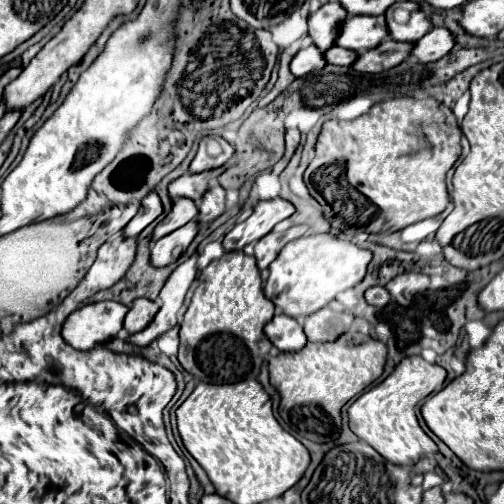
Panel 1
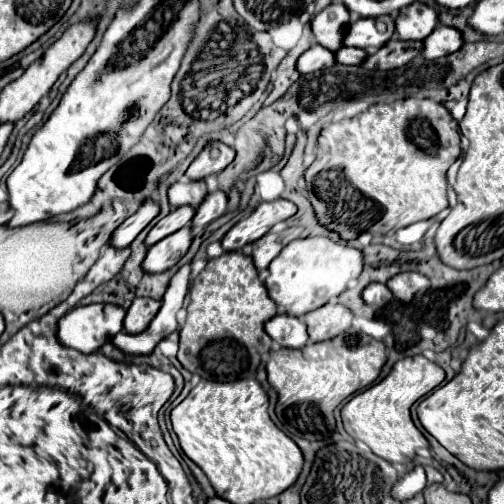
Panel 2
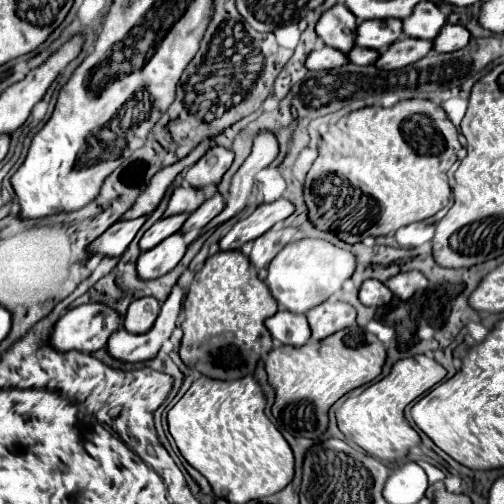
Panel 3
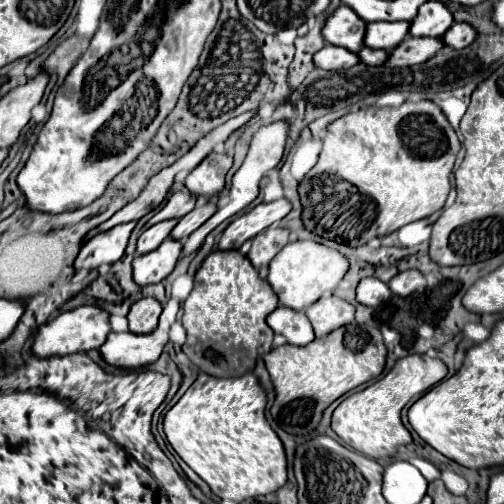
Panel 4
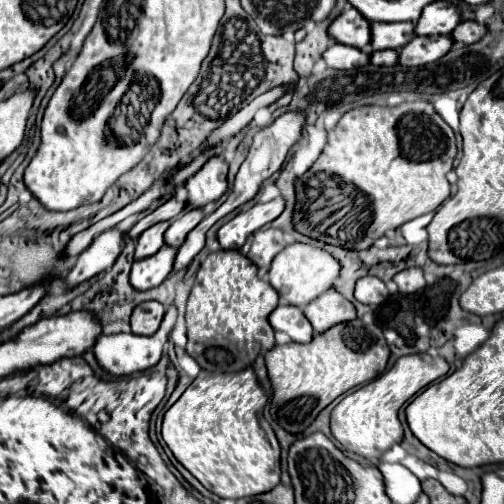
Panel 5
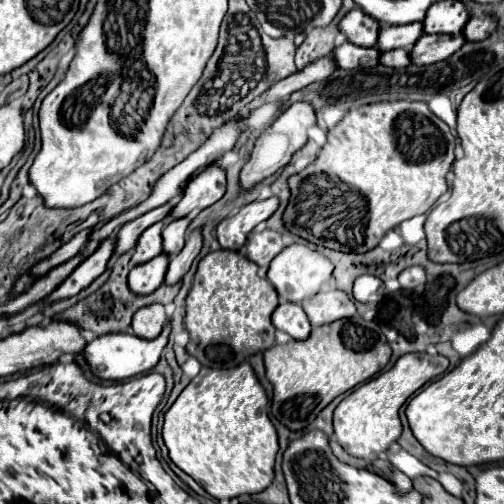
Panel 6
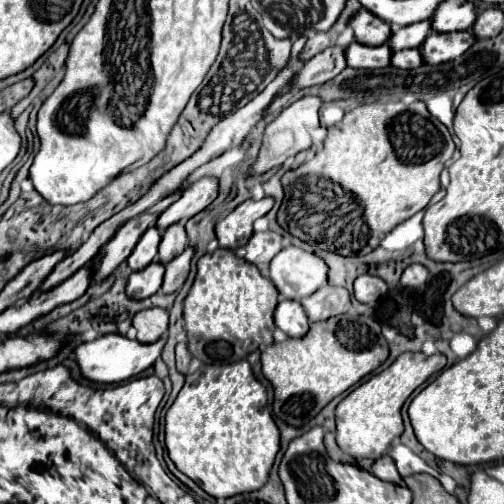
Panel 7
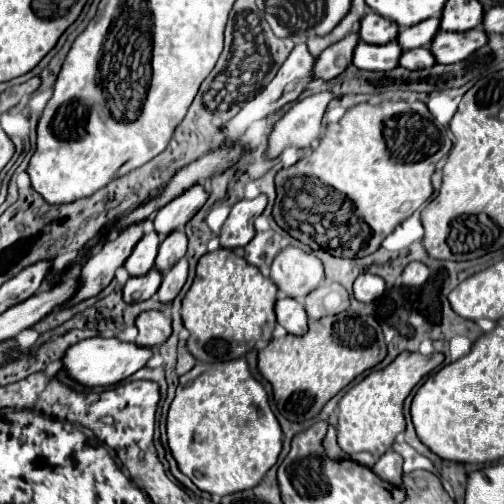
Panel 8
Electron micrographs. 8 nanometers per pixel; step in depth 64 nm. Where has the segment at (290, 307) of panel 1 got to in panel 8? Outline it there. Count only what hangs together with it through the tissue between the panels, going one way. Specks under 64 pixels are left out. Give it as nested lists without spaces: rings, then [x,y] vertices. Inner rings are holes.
[[[288,246],[288,248],[284,248],[284,250],[274,258],[272,270],[270,270],[270,278],[274,280],[274,284],[278,286],[278,290],[280,290],[284,296],[302,300],[308,292],[312,292],[318,284],[322,284],[322,280],[324,280],[324,268],[322,268],[320,260],[318,260],[314,254],[306,254],[306,252],[300,250],[300,248]]]

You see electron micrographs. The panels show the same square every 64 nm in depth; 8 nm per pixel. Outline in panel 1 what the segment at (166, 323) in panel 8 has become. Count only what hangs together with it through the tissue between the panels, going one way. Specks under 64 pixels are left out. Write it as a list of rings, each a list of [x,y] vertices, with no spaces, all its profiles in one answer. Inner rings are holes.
[[[144,298],[134,300],[132,306],[130,306],[130,310],[128,310],[128,314],[126,314],[126,318],[124,318],[126,332],[128,334],[136,334],[136,332],[144,330],[152,322],[152,318],[156,316],[158,308],[160,306],[154,300],[144,300]]]

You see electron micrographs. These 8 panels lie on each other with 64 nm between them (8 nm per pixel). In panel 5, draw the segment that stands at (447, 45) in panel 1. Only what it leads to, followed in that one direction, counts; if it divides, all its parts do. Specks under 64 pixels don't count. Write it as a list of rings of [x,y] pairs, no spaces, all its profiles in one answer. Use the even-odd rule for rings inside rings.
[[[464,20],[456,26],[456,32],[452,32],[452,38],[462,44],[472,44],[472,42],[478,42],[486,32],[488,30],[484,24],[476,22],[476,20]]]

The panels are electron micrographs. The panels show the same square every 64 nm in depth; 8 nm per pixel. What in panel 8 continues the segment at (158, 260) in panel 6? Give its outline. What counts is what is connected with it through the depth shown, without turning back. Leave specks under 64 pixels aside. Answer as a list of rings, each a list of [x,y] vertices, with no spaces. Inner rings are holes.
[[[152,268],[152,272],[148,272],[148,276],[138,276],[138,278],[130,278],[124,286],[124,300],[128,304],[136,304],[136,302],[144,302],[148,298],[152,298],[160,286],[160,272],[156,272],[156,268]]]

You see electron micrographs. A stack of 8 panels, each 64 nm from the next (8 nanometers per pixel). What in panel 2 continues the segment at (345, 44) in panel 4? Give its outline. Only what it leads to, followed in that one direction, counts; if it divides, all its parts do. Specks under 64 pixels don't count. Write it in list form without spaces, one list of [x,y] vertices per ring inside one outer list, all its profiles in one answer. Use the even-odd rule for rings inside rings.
[[[332,2],[312,20],[312,32],[316,42],[332,52],[338,52],[344,46],[348,26],[350,26],[350,12],[340,2]]]

